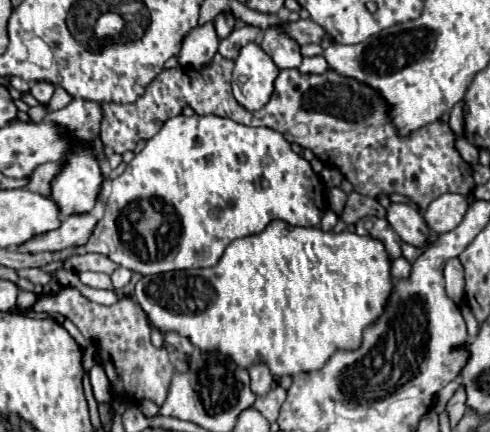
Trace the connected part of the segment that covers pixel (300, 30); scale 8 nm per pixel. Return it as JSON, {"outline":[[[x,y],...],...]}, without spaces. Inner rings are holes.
{"outline":[[[298,19],[296,23],[288,23],[284,27],[284,33],[288,37],[292,37],[298,45],[306,45],[306,43],[320,43],[322,37],[326,35],[326,31],[316,25],[312,19]]]}

